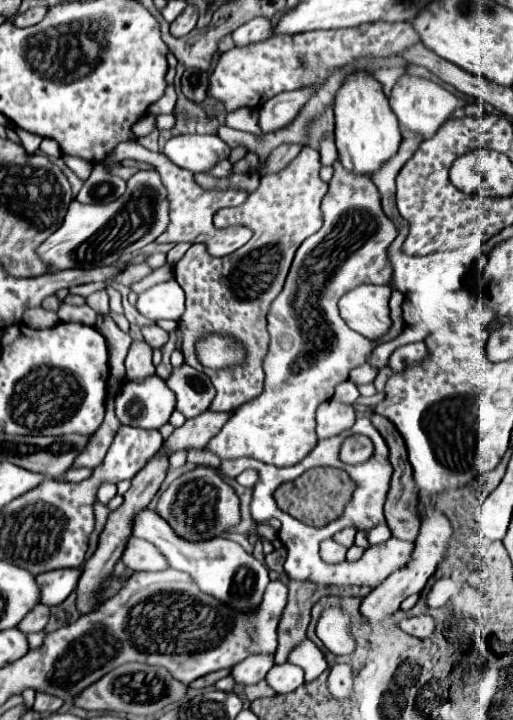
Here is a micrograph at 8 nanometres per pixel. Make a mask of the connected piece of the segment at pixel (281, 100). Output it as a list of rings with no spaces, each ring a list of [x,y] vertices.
[[[304,87],[304,89],[294,89],[286,93],[278,93],[270,101],[266,101],[260,109],[260,127],[264,133],[272,133],[276,129],[282,129],[288,125],[298,111],[306,105],[306,101],[314,95],[316,87]]]

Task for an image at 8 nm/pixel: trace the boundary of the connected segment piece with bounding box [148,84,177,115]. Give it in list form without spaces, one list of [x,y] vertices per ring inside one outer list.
[[[167,85],[164,95],[148,109],[152,115],[171,114],[174,111],[177,101],[177,94],[173,85]]]

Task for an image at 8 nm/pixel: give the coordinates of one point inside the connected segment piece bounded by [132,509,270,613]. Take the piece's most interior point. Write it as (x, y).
(220, 567)

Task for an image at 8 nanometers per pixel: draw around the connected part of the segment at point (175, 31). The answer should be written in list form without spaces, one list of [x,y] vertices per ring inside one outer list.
[[[186,5],[186,9],[180,13],[180,17],[174,19],[174,23],[170,25],[170,33],[174,37],[184,37],[196,27],[196,23],[198,23],[198,7]]]

